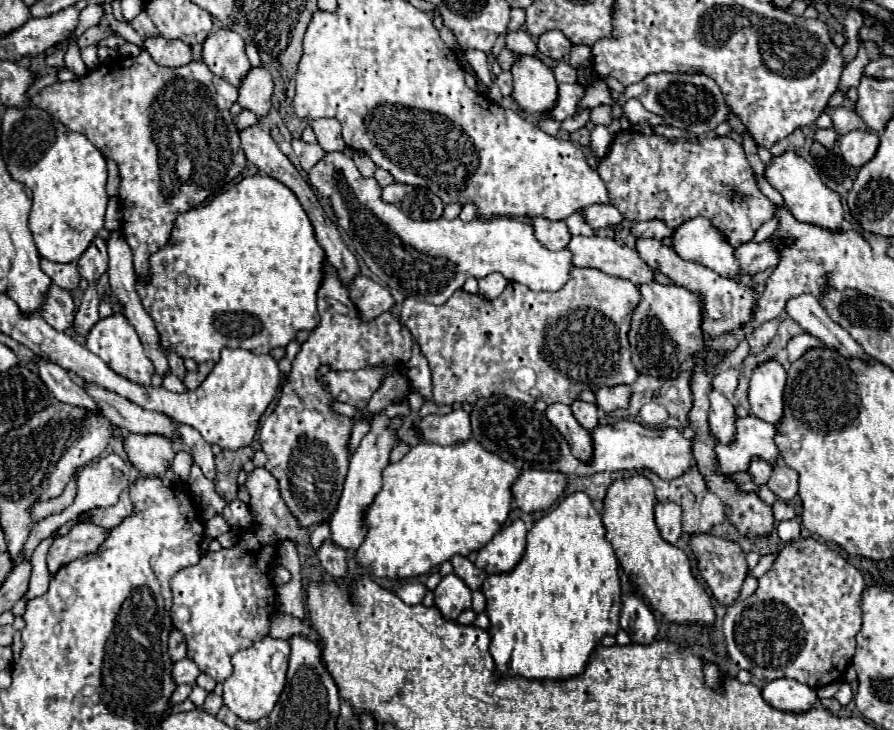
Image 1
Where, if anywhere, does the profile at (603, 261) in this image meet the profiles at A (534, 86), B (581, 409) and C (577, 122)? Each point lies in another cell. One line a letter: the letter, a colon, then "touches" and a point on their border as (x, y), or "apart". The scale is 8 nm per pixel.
A: apart
B: apart
C: apart

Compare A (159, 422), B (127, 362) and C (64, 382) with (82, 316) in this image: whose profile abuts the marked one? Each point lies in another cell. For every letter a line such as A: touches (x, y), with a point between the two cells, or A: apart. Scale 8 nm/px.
A: apart
B: touches (91, 326)
C: apart

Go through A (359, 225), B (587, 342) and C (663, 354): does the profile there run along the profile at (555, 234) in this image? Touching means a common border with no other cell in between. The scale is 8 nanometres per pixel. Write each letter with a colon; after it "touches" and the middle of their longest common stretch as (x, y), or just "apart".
A: touches (539, 241)
B: apart
C: apart

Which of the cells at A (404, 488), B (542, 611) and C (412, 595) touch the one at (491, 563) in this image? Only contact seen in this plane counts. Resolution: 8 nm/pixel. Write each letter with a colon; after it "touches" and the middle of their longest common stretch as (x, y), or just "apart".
A: touches (493, 536)
B: touches (519, 558)
C: apart

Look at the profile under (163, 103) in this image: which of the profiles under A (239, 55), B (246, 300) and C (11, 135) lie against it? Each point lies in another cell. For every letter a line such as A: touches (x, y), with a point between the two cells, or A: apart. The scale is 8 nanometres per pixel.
A: touches (218, 75)
B: touches (170, 235)
C: touches (68, 127)

